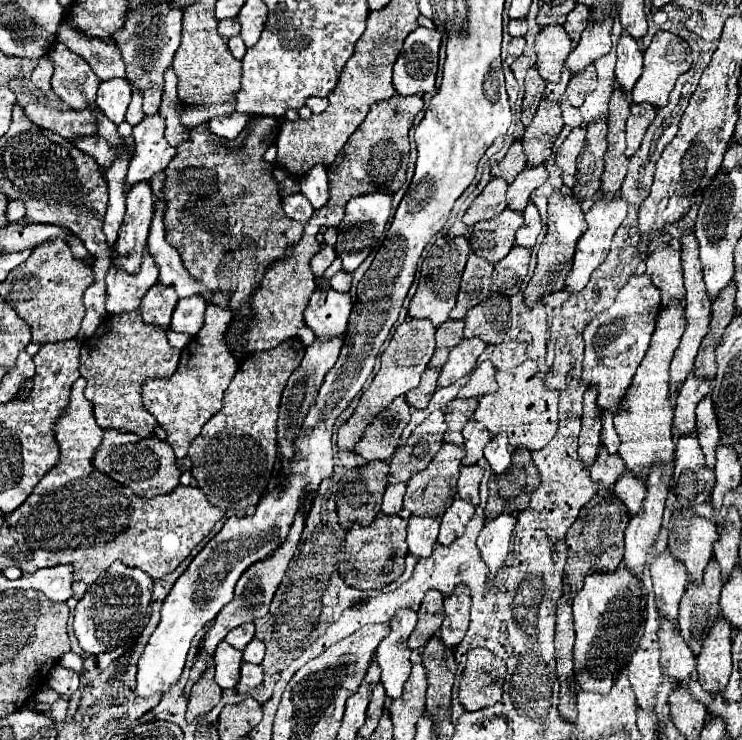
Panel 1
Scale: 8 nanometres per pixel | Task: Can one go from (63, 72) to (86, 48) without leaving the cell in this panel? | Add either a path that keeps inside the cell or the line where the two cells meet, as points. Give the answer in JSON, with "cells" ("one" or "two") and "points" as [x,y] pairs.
{"cells":"two","points":[[55,42],[67,45],[70,51],[80,55],[90,65],[92,71],[94,71],[96,77],[101,82]]}

